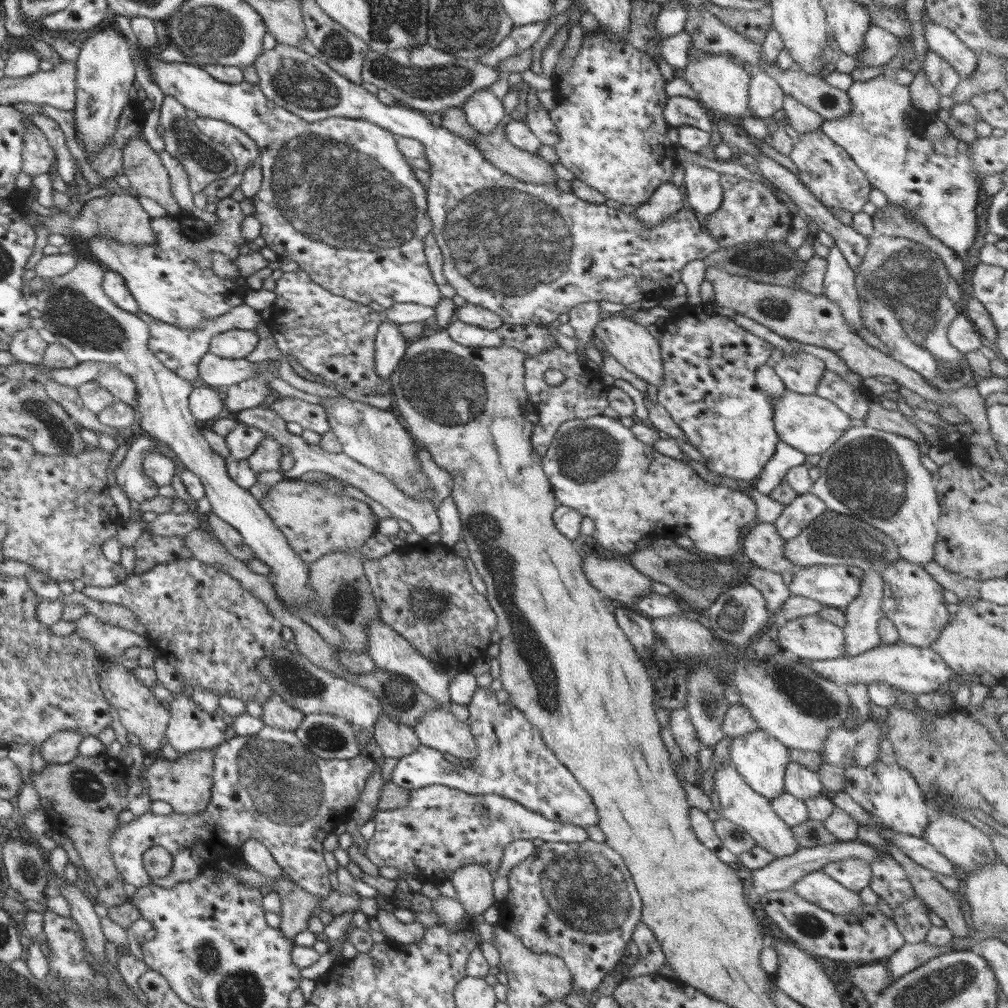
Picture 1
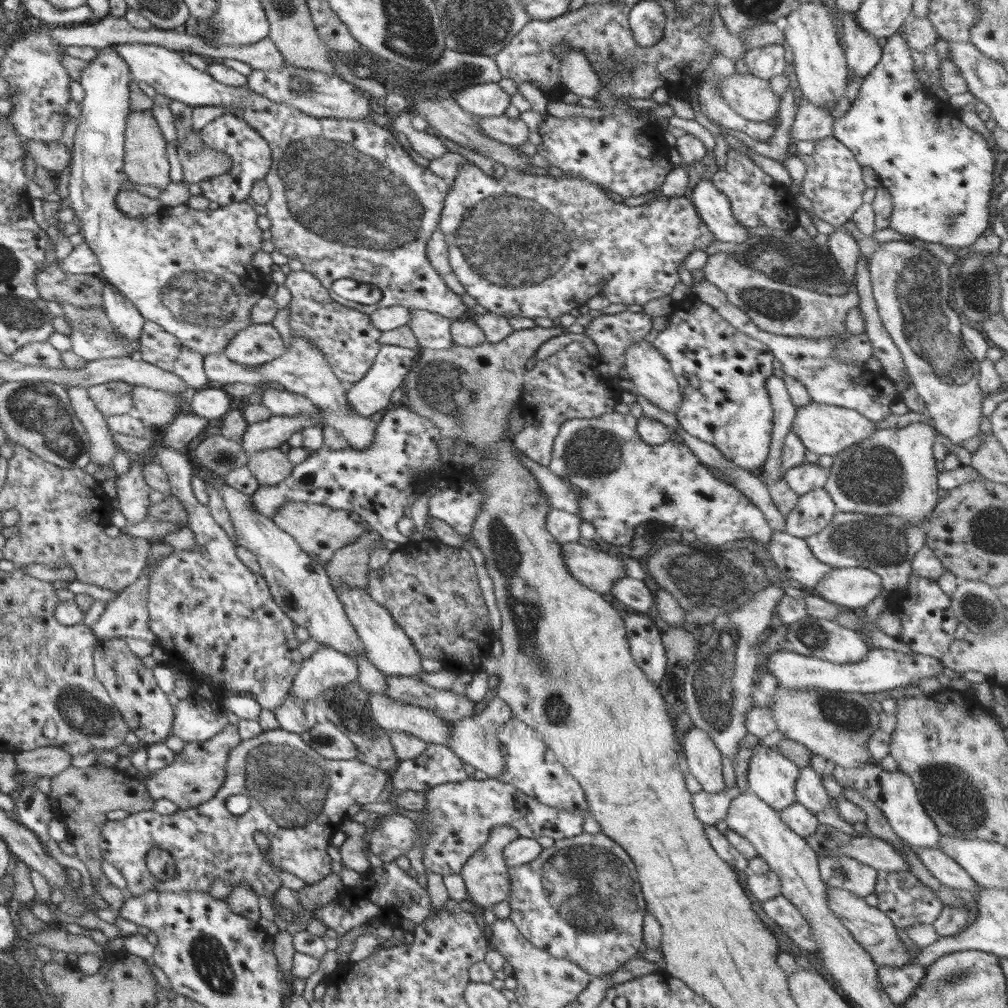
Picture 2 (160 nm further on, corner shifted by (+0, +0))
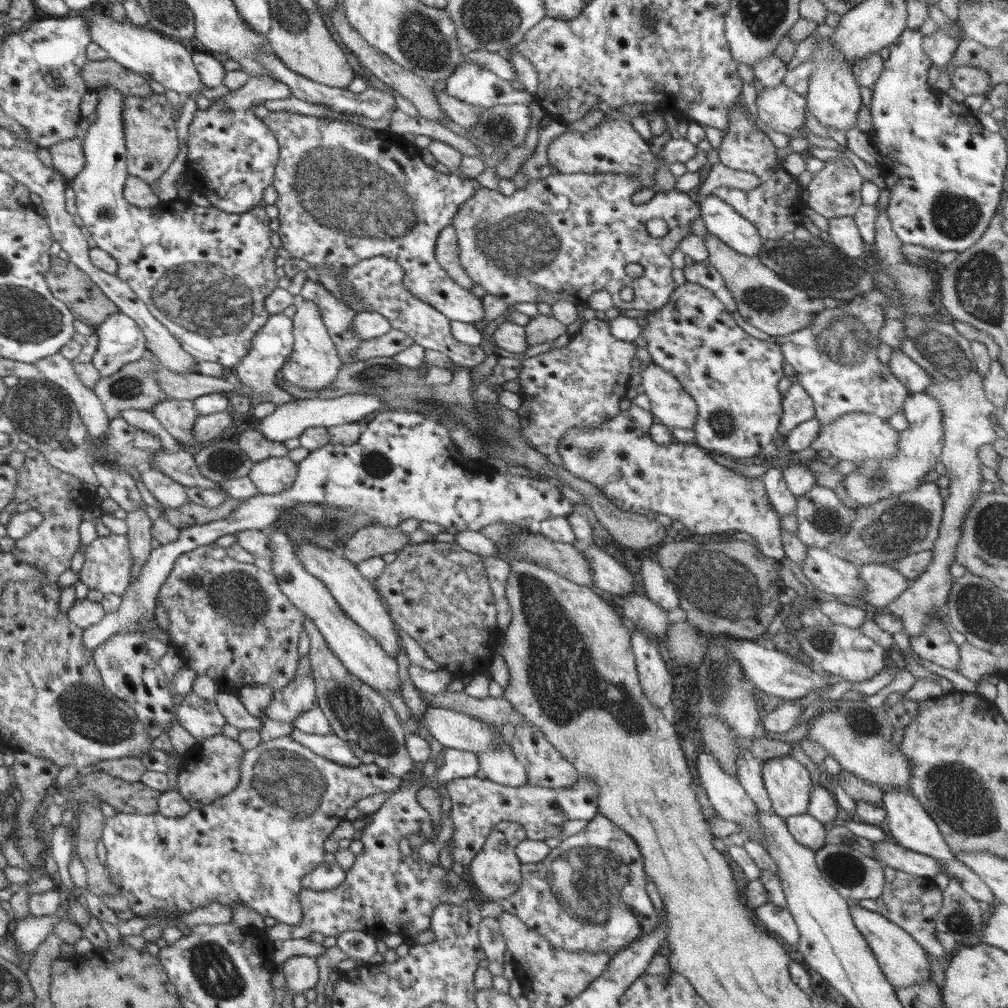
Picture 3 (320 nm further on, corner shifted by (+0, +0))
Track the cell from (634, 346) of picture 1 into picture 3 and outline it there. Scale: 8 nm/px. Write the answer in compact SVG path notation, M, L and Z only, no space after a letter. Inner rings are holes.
M653 362L641 372L641 385L651 404L650 414L669 428L692 430L698 417L696 402L683 386Z

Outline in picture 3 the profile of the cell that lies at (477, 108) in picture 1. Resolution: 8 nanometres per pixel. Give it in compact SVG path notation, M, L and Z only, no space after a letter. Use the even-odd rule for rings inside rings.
M462 64L446 81L445 91L450 96L480 110L514 103L526 105L534 99L529 92L514 89L511 83L478 64Z

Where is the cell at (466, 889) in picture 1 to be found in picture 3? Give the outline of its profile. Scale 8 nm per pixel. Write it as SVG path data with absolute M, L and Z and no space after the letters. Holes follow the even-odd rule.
M504 821L492 829L491 835L486 839L483 849L476 853L466 868L467 878L472 888L482 893L484 900L499 902L510 897L518 890L521 882L521 862L516 854L516 845L527 838L524 828L520 824Z

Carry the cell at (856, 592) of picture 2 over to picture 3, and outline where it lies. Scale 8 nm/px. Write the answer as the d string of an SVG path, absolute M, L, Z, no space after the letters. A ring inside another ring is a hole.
M868 563L859 565L858 570L865 586L865 592L859 598L878 610L896 600L909 587L911 581L888 565Z

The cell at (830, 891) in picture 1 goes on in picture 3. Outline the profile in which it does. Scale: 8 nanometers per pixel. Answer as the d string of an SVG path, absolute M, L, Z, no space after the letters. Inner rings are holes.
M853 899L847 903L856 928L862 933L865 941L872 949L879 967L887 981L895 988L908 988L927 980L932 974L931 962L927 951L922 948L903 928L890 919L884 918L875 910L868 910L858 906Z

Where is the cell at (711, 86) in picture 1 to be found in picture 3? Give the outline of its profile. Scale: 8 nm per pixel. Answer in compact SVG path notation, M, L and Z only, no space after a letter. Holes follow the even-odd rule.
M784 83L760 90L756 106L760 120L776 132L787 137L805 135L802 126L806 120L807 100Z

